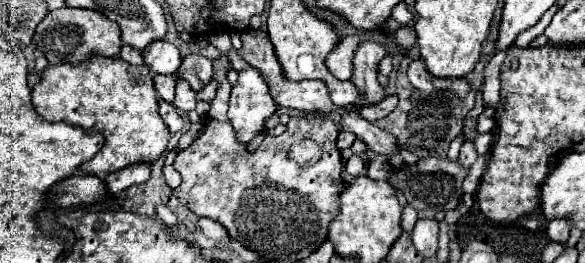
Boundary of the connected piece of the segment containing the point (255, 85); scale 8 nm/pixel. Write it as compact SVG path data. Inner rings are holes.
M244 68L238 84L232 88L228 118L240 142L252 140L262 128L264 120L276 112L276 104L256 68Z

